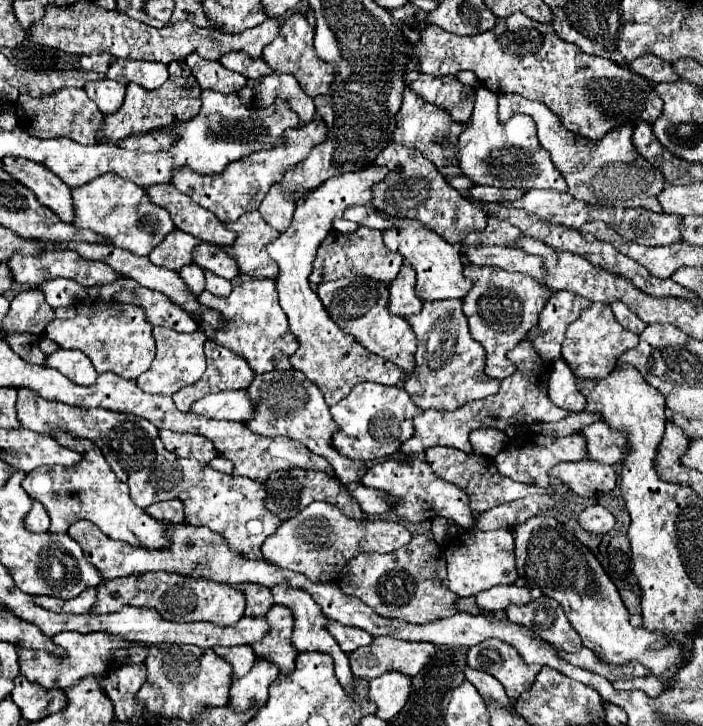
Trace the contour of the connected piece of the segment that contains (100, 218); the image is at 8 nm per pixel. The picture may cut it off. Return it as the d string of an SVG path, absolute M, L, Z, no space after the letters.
M107 172L103 176L97 176L95 180L73 188L73 204L75 204L75 218L73 226L77 228L91 228L97 234L111 238L117 248L135 252L139 256L147 256L157 244L163 242L163 238L175 230L173 220L169 214L151 204L145 190L137 184L131 184L131 180L123 180L121 176L115 176L115 172Z

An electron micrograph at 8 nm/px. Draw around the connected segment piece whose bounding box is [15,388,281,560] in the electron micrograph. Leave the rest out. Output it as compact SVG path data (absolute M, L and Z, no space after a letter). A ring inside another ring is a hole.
M27 388L17 390L15 408L21 426L27 430L49 436L55 428L59 428L73 436L87 438L99 446L117 478L131 488L131 500L139 508L177 498L185 504L185 518L189 524L207 526L209 530L219 532L229 542L231 550L243 558L263 560L261 546L265 538L273 536L281 524L281 520L265 508L265 484L215 472L209 464L179 458L173 452L167 452L157 436L157 428L149 420L133 414L119 414L103 408L87 410L79 406L67 406L63 402L45 400Z

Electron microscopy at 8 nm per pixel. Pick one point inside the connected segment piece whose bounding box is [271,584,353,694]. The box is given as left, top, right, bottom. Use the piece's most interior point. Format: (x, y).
(310, 633)

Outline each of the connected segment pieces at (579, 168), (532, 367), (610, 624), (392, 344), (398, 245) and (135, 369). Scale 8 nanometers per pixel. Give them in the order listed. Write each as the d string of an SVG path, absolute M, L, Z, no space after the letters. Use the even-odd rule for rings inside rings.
M501 94L497 116L499 120L509 120L515 114L529 114L537 124L537 136L541 146L551 154L555 168L563 174L569 186L569 194L577 200L583 200L593 206L621 206L621 208L647 208L653 212L663 212L657 200L657 194L665 188L665 180L661 172L649 164L633 146L633 126L619 126L607 132L599 140L589 140L577 134L571 134L563 128L559 118L549 112L549 108L541 102L527 100L515 94ZM657 180L657 188L655 188Z
M531 328L525 338L507 352L507 358L517 364L517 372L505 380L501 380L501 390L495 396L489 396L487 400L477 400L471 404L461 406L455 412L439 412L439 410L425 410L421 416L413 420L415 424L415 434L409 438L403 446L401 452L405 456L419 456L431 446L453 446L463 452L473 452L469 444L469 434L475 428L497 428L505 430L507 424L533 424L533 422L557 422L563 420L569 412L555 406L549 400L547 394L547 382L549 382L549 368L545 366L543 358L535 352L533 348L533 338L539 334L539 328Z
M537 514L527 522L513 528L515 536L515 558L519 576L529 588L539 588L545 596L557 600L575 632L581 636L583 646L593 650L603 662L609 664L627 664L639 662L651 670L645 678L631 678L615 682L617 690L643 690L649 696L657 696L665 690L661 676L673 664L681 662L681 648L667 646L663 650L649 650L655 640L661 640L661 632L635 630L629 624L629 612L621 602L617 586L611 582L599 560L583 546L575 534L567 532L563 524L549 514Z
M339 278L333 282L319 284L317 294L325 304L325 310L341 330L355 336L357 342L367 346L373 354L401 368L403 382L411 378L415 370L417 338L403 316L395 316L389 312L389 284L371 278Z
M391 218L393 228L383 232L383 240L389 250L399 252L417 272L417 296L427 300L447 300L447 298L463 298L471 290L471 280L463 276L463 264L459 256L459 248L437 236L431 228L417 220L409 218Z
M95 302L55 308L55 320L47 326L45 336L51 338L59 348L85 352L97 374L115 372L123 378L135 380L149 370L151 360L155 358L151 324L145 320L141 308L123 302Z

